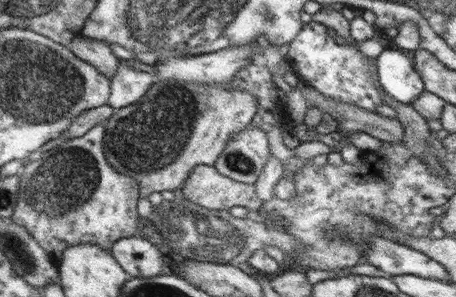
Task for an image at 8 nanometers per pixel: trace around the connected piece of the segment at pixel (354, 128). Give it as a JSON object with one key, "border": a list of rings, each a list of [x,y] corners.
{"border":[[[293,79],[305,97],[306,104],[324,109],[333,119],[340,121],[348,132],[366,132],[381,141],[401,142],[404,137],[404,126],[397,118],[384,117],[376,112],[362,110],[354,104],[344,104],[334,98],[322,96],[314,87],[310,87],[302,79]]]}

